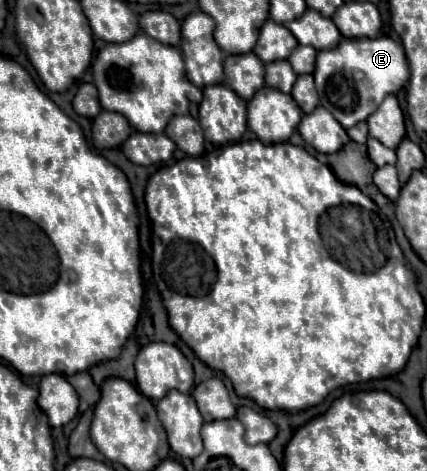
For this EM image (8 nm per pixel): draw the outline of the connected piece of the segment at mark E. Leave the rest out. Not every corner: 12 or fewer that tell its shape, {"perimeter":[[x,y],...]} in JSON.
{"perimeter":[[390,37],[320,51],[320,105],[350,129],[410,77]]}

